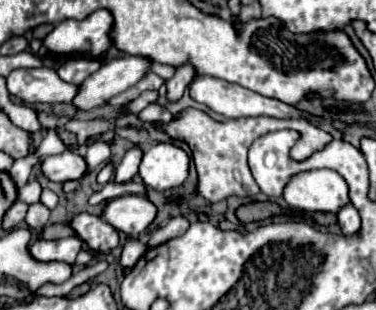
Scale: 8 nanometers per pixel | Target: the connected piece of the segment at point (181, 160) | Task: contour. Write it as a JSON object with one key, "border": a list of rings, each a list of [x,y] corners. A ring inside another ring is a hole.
{"border":[[[160,142],[152,146],[140,164],[142,182],[156,192],[170,192],[178,188],[188,178],[188,154],[172,144]]]}

